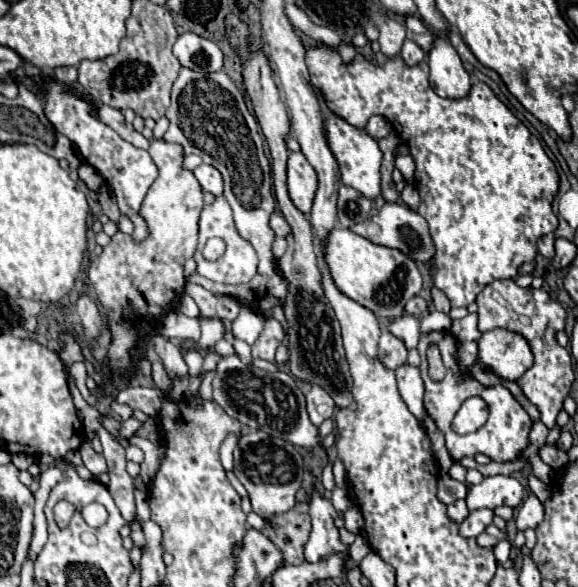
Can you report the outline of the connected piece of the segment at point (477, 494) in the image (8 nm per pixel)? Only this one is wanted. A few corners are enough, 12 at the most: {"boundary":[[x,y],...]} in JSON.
{"boundary":[[489,476],[469,488],[469,510],[517,508],[523,486],[513,476]]}

